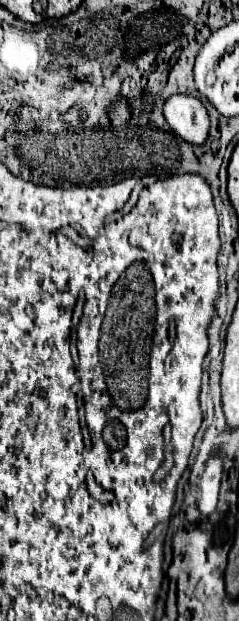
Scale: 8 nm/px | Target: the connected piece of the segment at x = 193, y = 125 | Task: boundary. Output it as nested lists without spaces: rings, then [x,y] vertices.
[[[173,95],[163,107],[165,119],[177,135],[193,145],[205,143],[209,135],[209,115],[203,103],[191,95]]]

